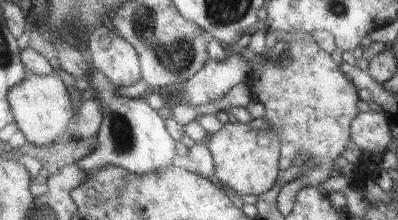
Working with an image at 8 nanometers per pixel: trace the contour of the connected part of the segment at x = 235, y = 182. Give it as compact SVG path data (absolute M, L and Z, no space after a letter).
M223 124L223 127L205 140L213 158L214 176L224 188L231 188L239 195L260 196L272 190L278 179L281 144L279 136L266 128L257 131L249 124Z

